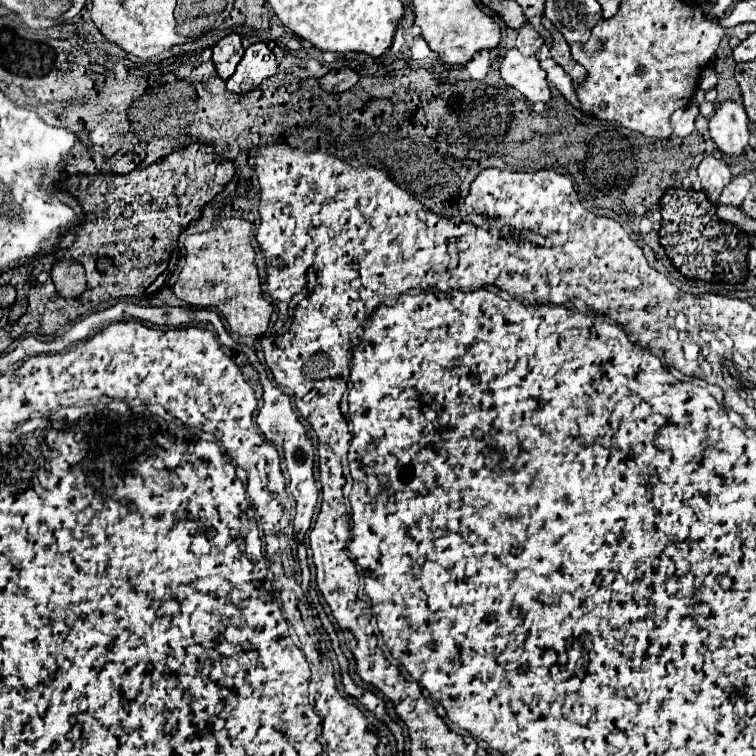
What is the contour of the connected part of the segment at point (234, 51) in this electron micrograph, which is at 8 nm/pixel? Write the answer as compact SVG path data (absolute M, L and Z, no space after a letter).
M231 32L225 38L221 38L215 46L213 46L213 62L217 68L217 74L223 80L229 80L235 72L235 66L239 64L241 56L243 56L243 46L241 46L241 36Z

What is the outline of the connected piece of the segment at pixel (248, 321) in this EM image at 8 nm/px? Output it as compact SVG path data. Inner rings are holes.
M227 218L217 228L185 238L185 266L173 286L179 300L189 306L217 308L235 334L263 334L269 326L273 306L263 298L261 278L251 244L253 224L243 218Z

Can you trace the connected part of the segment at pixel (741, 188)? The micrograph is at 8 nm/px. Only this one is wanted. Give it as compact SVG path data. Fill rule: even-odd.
M735 176L731 178L731 182L723 188L721 196L719 196L719 202L723 204L731 204L731 206L741 206L743 198L747 196L749 192L749 180L745 176Z

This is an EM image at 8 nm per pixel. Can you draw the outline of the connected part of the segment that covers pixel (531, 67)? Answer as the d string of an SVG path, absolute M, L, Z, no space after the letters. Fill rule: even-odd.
M509 48L499 66L499 74L509 86L521 90L529 102L549 102L551 88L535 56L523 56L517 48Z

